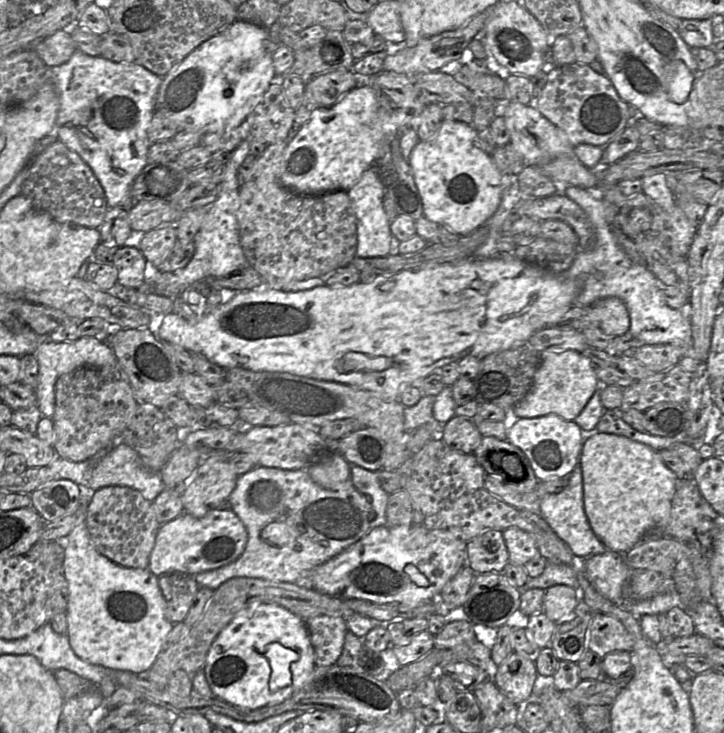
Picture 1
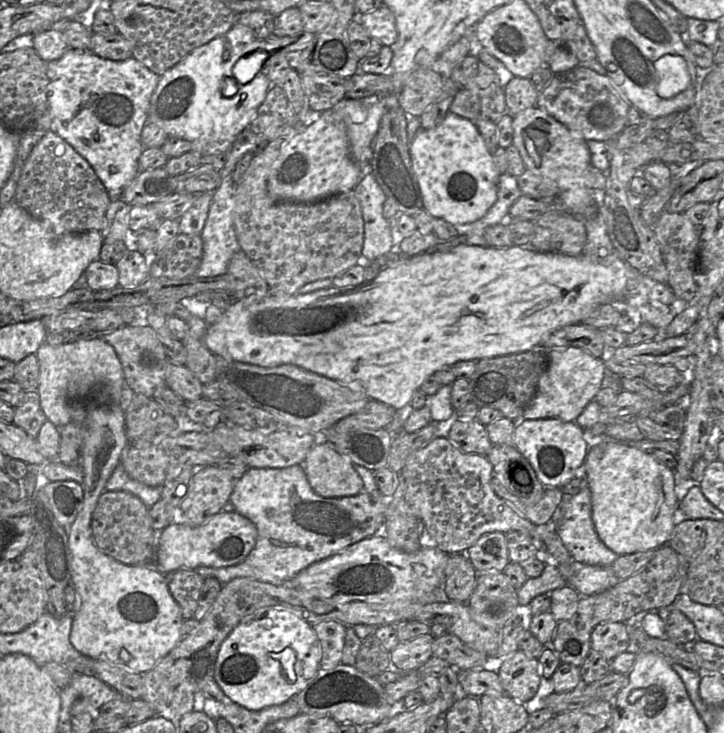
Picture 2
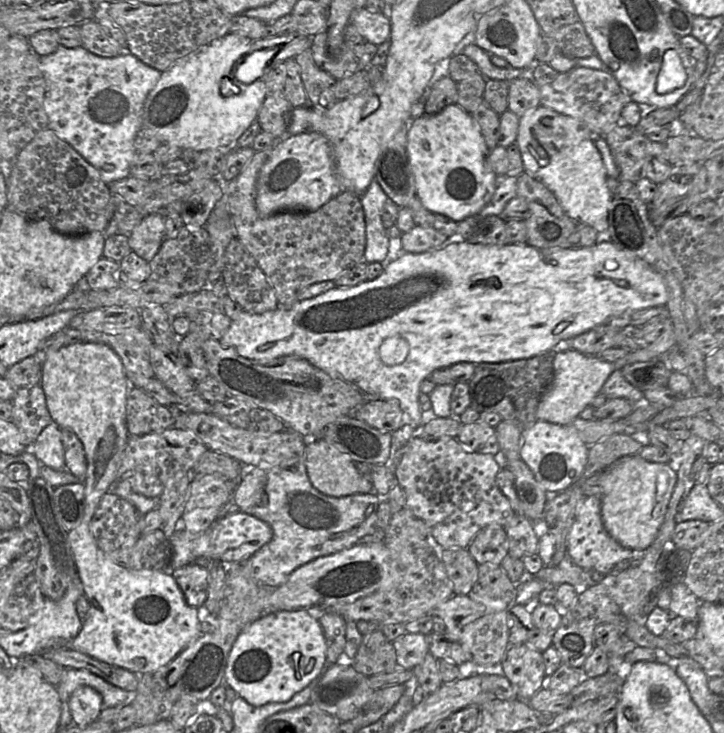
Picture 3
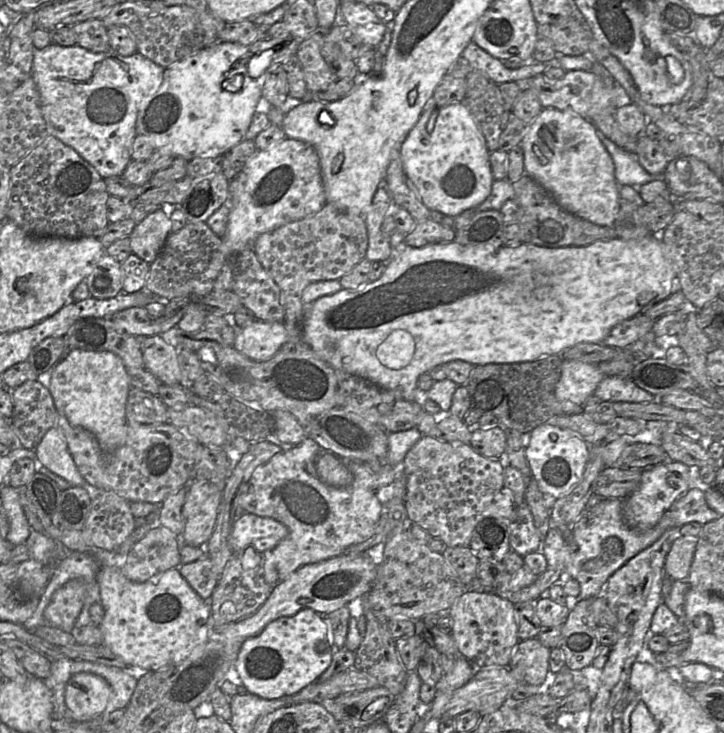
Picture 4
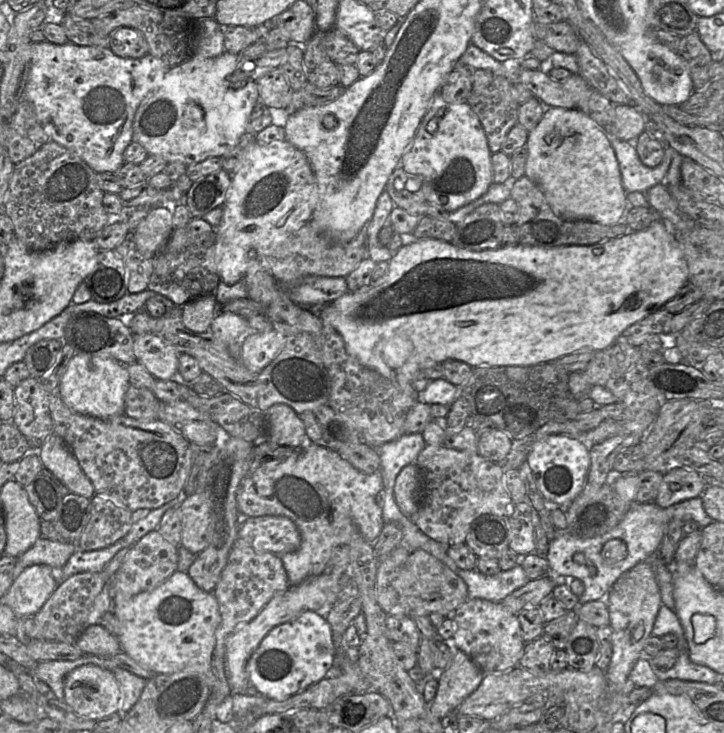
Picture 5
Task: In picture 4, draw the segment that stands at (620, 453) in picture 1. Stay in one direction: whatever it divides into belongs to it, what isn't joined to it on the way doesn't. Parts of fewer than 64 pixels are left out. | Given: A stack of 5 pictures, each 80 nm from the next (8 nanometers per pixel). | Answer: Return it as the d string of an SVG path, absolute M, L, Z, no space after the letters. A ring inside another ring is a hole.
M663 462L654 465L650 468L629 468L629 469L644 469L641 475L641 481L638 488L630 494L623 504L623 516L626 523L638 529L648 529L657 524L662 515L673 502L680 496L689 491L690 488L690 467L680 462Z

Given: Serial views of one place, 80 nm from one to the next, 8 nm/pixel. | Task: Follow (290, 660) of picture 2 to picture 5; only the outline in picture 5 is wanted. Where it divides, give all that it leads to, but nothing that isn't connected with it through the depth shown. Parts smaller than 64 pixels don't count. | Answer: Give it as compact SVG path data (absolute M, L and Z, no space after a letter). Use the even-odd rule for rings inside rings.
M307 610L271 629L249 657L246 671L250 685L260 695L268 699L284 700L326 677L334 665L334 656L330 624L325 617Z

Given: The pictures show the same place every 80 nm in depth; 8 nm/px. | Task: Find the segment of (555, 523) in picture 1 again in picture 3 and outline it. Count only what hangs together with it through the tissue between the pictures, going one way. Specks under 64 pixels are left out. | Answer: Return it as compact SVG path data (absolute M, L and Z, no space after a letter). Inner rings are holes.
M585 496L581 499L581 506L575 514L573 524L567 537L567 549L574 564L588 572L589 586L599 583L610 574L614 566L624 560L637 560L639 550L631 550L621 546L613 539L604 527L601 516L601 497Z

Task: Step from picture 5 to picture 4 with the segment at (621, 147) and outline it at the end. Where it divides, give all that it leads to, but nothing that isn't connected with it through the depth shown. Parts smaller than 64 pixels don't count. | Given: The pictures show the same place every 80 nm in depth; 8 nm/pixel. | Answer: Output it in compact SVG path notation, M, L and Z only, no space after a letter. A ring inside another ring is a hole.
M598 130L597 136L613 160L615 178L619 185L628 185L638 188L650 181L663 180L663 174L650 174L641 166L636 152L633 153L620 148Z

